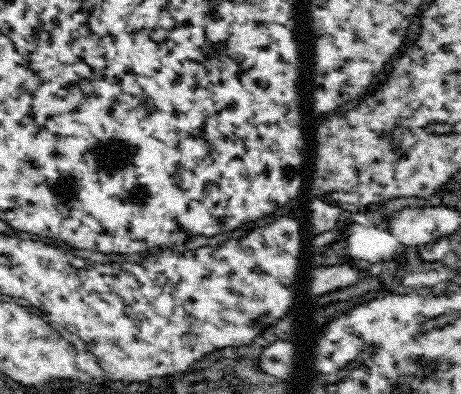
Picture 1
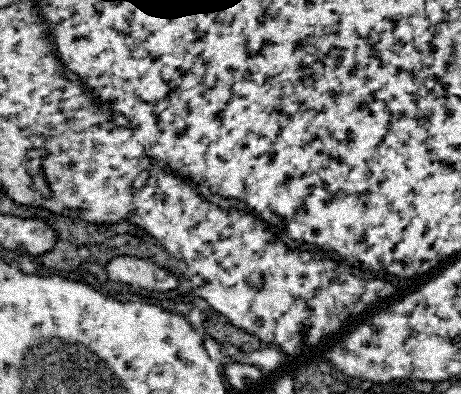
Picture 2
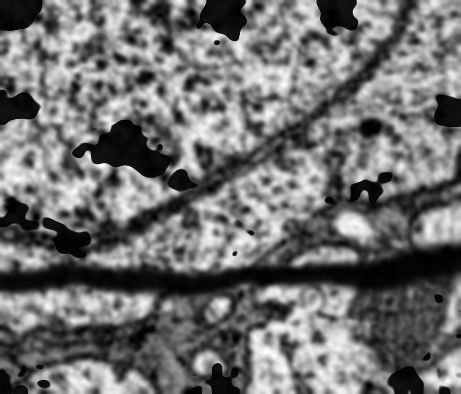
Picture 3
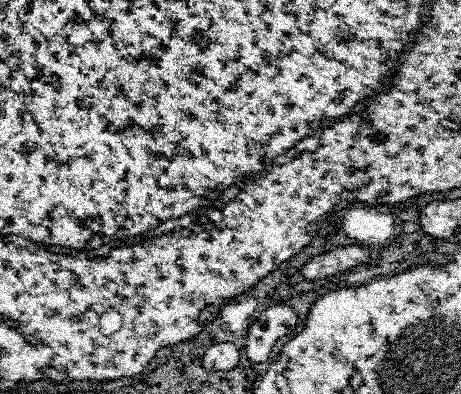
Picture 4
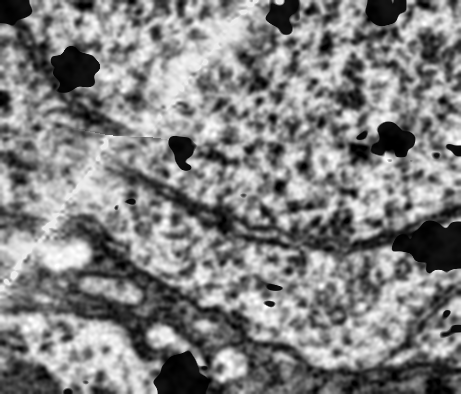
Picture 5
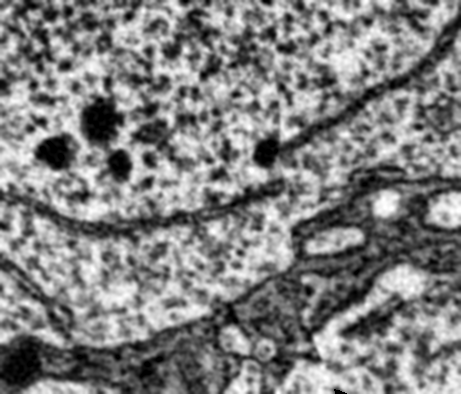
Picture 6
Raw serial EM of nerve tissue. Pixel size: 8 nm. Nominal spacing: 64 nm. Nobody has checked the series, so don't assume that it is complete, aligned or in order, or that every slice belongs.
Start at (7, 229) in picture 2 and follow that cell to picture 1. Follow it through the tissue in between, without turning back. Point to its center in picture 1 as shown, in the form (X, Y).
(415, 226)

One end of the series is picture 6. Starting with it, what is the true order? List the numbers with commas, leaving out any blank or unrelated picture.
6, 1, 5, 4, 3, 2

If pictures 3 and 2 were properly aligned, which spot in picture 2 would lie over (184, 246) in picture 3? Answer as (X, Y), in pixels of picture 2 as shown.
(300, 295)

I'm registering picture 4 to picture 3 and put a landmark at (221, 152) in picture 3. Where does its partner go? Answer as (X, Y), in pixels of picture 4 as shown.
(235, 160)

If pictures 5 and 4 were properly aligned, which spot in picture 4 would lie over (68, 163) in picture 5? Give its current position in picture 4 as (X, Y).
(369, 150)

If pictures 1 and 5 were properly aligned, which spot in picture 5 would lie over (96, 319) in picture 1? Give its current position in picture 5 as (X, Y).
(390, 309)

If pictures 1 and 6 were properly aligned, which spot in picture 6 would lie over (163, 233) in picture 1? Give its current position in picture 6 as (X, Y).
(146, 203)

